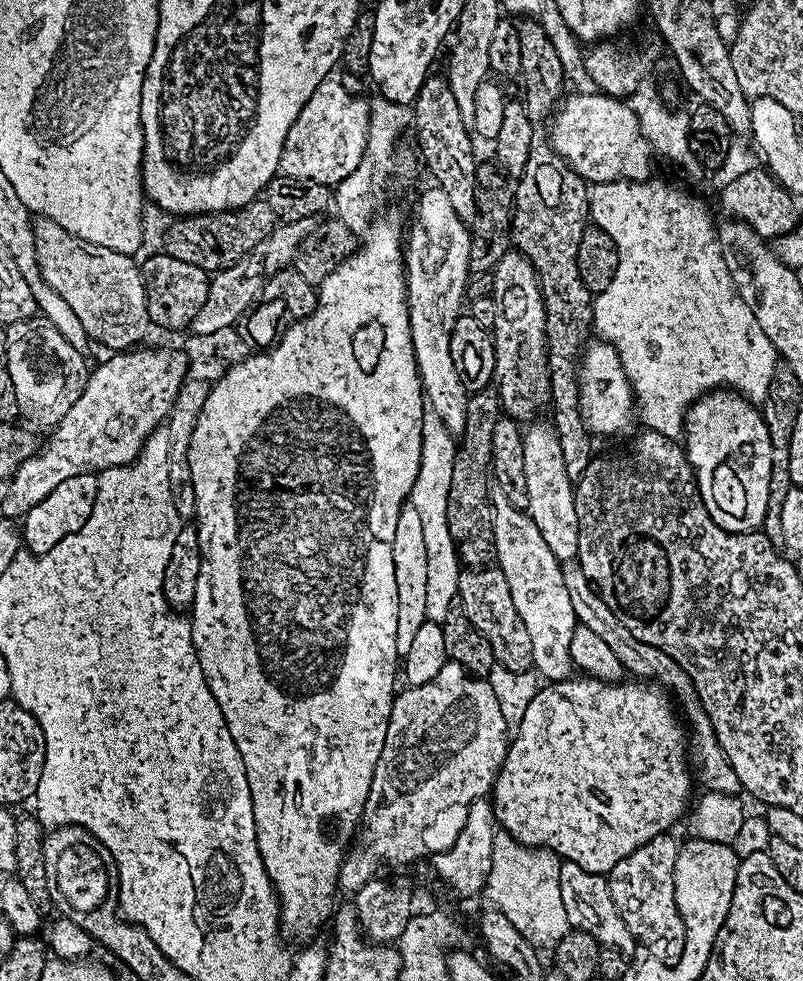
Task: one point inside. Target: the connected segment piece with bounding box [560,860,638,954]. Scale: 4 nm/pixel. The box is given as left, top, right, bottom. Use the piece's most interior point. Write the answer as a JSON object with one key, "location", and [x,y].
{"location":[586,895]}

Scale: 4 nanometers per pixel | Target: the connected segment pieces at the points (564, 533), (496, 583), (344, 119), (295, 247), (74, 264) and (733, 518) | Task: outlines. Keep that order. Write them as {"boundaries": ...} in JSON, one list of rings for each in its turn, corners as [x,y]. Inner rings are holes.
{"boundaries":[[[[552,430],[549,432],[525,431],[522,458],[526,462],[528,515],[531,516],[534,526],[542,530],[542,538],[546,538],[546,546],[550,546],[557,560],[575,561],[580,550],[580,523],[576,509],[574,481],[566,474],[566,462],[559,435]]],[[[499,566],[491,567],[476,568],[473,572],[461,571],[458,602],[466,610],[466,618],[470,618],[470,622],[484,635],[486,642],[490,642],[490,650],[494,650],[494,658],[499,667],[515,672],[531,672],[534,668],[534,646],[530,646],[526,622],[522,622],[522,614],[518,614],[514,607],[506,574],[502,574]]],[[[336,78],[326,79],[310,94],[306,106],[294,118],[290,134],[286,134],[280,172],[290,178],[310,179],[329,186],[340,184],[358,170],[369,131],[367,102],[355,96],[346,85],[339,84]]],[[[315,217],[304,218],[290,222],[280,222],[265,239],[258,242],[247,255],[228,268],[215,273],[210,279],[207,288],[205,305],[194,316],[194,322],[189,325],[193,334],[209,334],[224,327],[234,326],[243,319],[243,316],[257,303],[264,289],[265,278],[291,267],[296,259],[304,239],[317,227]]],[[[37,219],[32,233],[42,278],[78,314],[89,341],[97,340],[112,348],[108,350],[128,350],[139,345],[144,331],[150,328],[141,265],[135,264],[132,256],[72,236],[53,220]]],[[[717,390],[701,396],[688,410],[682,433],[682,444],[692,463],[696,475],[696,484],[700,487],[702,502],[727,532],[751,532],[764,523],[768,495],[770,494],[770,434],[759,407],[753,406],[731,390]]]]}

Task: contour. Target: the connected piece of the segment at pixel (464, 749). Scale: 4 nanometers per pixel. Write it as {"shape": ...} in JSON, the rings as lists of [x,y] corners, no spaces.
{"shape":[[[447,659],[442,670],[439,670],[438,674],[430,679],[430,682],[426,682],[425,685],[405,687],[393,699],[390,722],[386,730],[386,742],[378,766],[374,770],[374,778],[370,782],[370,794],[364,803],[362,836],[364,832],[365,838],[368,839],[369,858],[372,860],[389,860],[392,864],[412,864],[415,860],[422,859],[423,856],[428,858],[435,853],[446,851],[450,846],[454,846],[458,834],[462,834],[462,826],[466,826],[468,807],[475,800],[483,800],[491,793],[496,783],[496,776],[504,765],[509,743],[510,725],[506,722],[506,718],[502,718],[502,706],[498,706],[498,698],[494,698],[494,690],[489,686],[487,679],[465,672],[458,662]]]}

